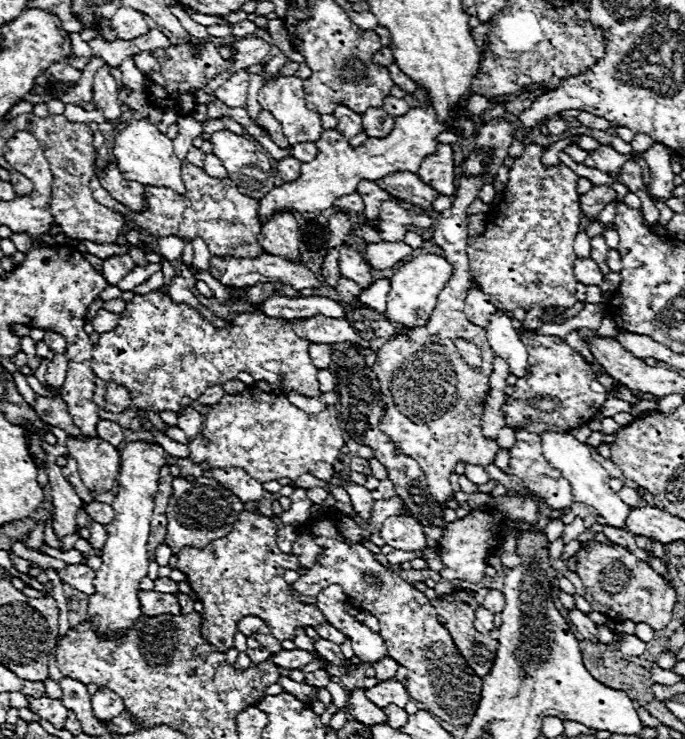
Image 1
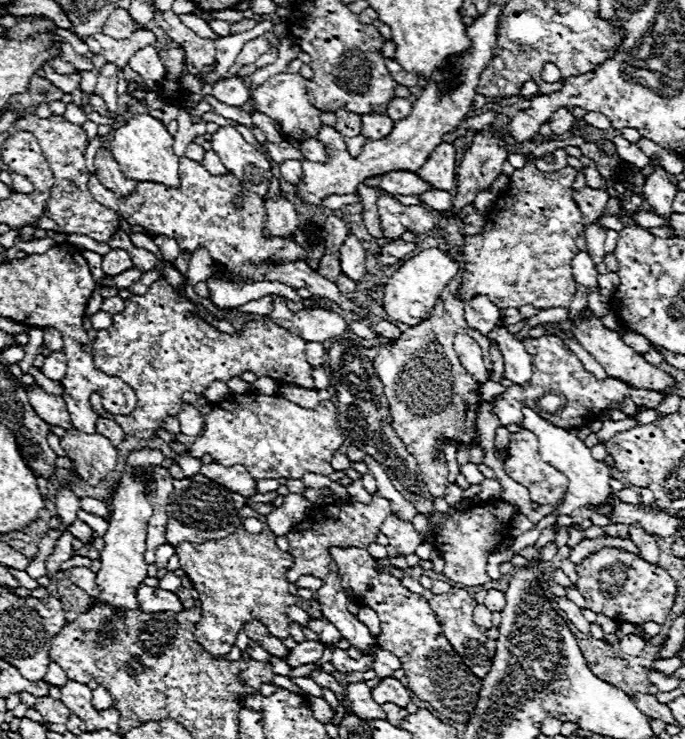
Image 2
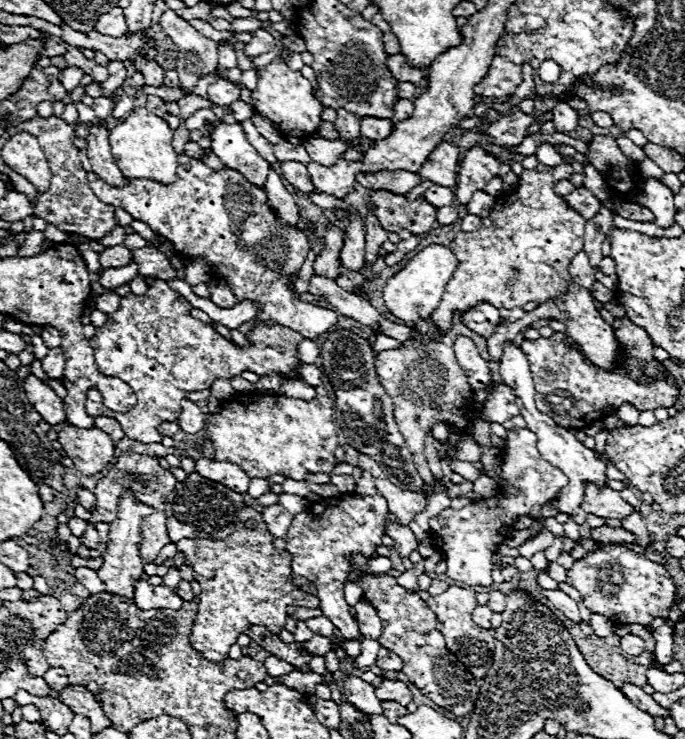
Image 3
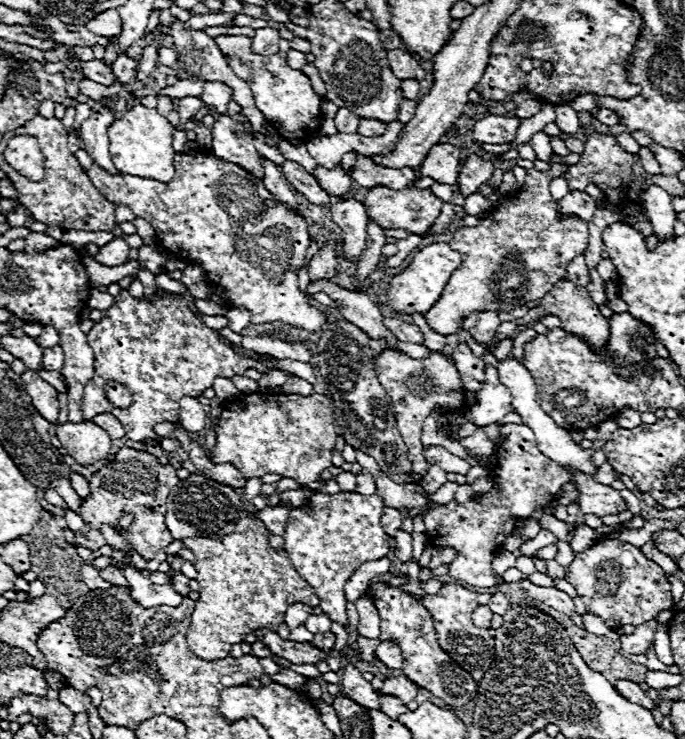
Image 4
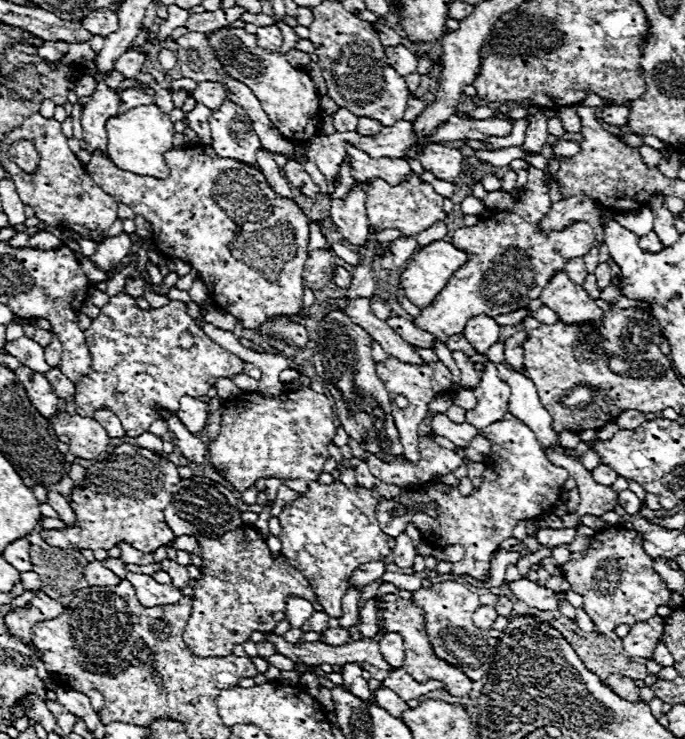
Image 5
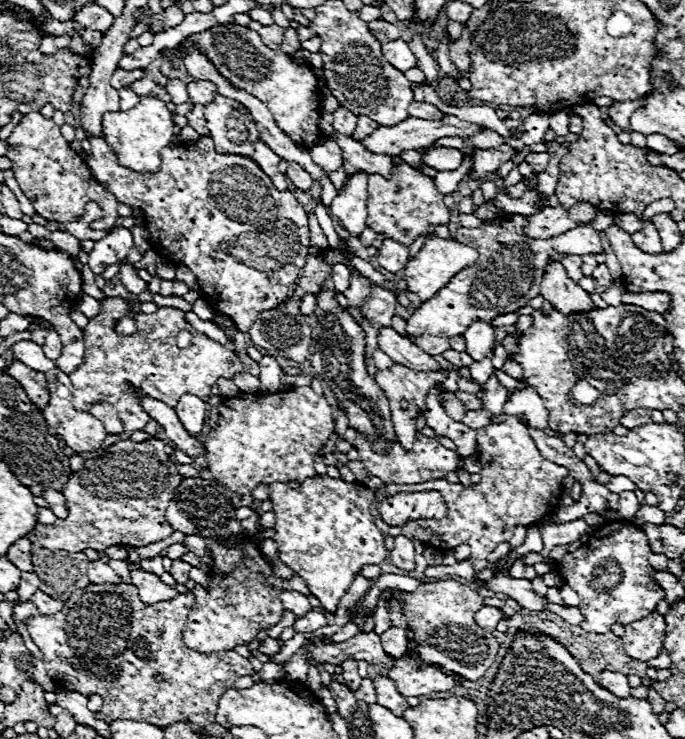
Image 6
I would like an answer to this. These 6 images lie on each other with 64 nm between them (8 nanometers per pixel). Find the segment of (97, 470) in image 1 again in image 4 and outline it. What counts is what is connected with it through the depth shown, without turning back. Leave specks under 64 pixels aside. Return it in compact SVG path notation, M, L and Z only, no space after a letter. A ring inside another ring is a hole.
M94 422L56 424L56 438L78 464L94 464L110 452L112 440L104 428Z

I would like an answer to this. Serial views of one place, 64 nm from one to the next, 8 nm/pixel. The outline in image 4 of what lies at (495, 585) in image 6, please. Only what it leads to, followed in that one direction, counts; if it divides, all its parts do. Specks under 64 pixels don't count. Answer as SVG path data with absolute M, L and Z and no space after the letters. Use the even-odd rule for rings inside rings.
M524 580L524 582L522 582L522 592L524 592L528 598L540 600L542 604L546 604L546 606L550 606L550 608L554 608L554 610L560 610L560 612L564 612L564 614L576 612L572 598L570 598L568 594L556 590L556 588L542 588L542 586L532 584L530 580Z

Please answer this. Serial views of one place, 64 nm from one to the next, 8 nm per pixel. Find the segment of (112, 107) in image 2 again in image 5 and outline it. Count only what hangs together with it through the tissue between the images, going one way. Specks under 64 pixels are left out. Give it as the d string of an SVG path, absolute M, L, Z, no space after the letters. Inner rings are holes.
M130 50L124 56L120 56L120 60L114 64L114 70L122 72L126 78L134 78L144 68L144 62L148 60L148 54L150 54L148 50L142 50L142 52Z

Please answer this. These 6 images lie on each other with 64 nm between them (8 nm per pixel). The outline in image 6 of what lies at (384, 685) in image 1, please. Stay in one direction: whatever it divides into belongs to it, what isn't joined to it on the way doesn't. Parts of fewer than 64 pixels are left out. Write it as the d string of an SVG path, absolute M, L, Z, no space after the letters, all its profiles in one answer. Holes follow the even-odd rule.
M408 654L396 660L388 676L396 682L404 698L424 696L430 692L446 692L456 686L452 676L446 676L444 672L438 674L434 668L428 668L428 666L418 666Z

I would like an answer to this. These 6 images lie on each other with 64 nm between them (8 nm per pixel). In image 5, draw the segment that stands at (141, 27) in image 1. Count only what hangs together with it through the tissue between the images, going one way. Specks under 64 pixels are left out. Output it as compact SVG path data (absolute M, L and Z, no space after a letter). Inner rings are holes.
M100 8L96 12L88 12L88 16L84 16L84 20L80 20L80 24L92 34L108 36L110 32L116 32L118 16L116 16L116 12L112 12L108 8Z

